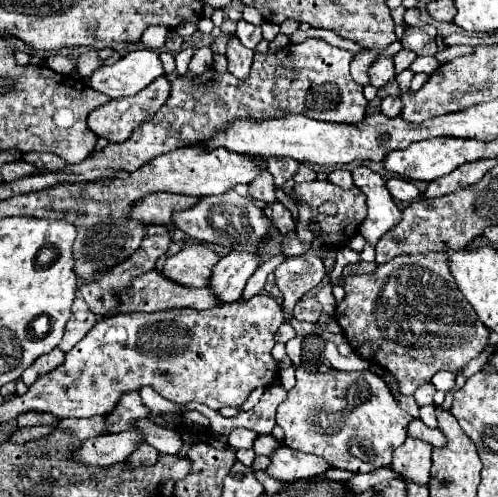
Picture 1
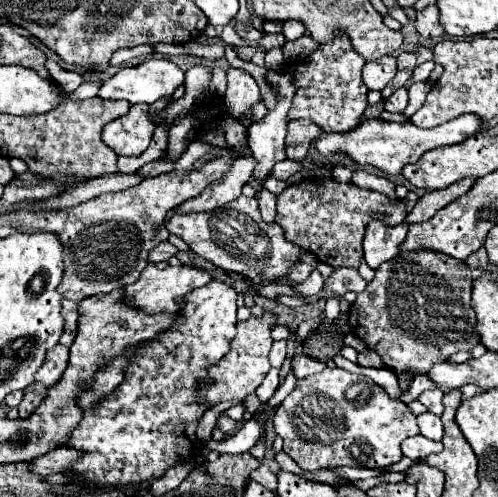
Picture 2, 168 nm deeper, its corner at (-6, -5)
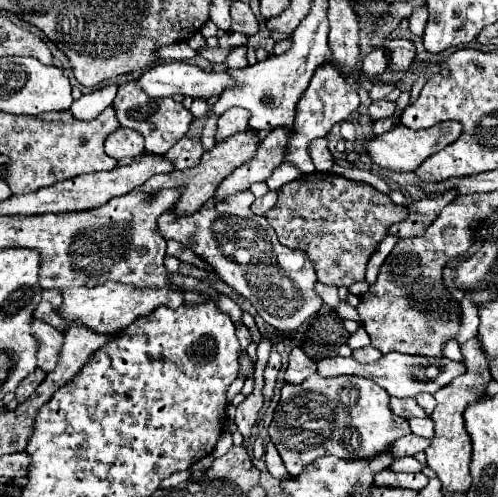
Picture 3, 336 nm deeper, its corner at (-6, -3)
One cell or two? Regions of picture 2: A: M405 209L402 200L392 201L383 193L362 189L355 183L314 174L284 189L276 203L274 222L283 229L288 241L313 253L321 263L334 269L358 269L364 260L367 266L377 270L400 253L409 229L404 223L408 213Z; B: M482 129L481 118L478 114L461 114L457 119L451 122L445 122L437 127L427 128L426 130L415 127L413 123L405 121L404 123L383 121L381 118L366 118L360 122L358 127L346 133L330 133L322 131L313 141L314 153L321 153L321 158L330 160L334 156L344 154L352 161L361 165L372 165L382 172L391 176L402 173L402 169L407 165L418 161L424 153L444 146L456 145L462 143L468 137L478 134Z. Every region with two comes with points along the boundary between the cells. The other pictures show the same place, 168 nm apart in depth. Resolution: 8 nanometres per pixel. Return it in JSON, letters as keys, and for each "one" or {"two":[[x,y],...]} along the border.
{"A":{"two":[[403,222],[390,226],[377,217],[373,218],[363,233],[363,259]]},"B":"one"}

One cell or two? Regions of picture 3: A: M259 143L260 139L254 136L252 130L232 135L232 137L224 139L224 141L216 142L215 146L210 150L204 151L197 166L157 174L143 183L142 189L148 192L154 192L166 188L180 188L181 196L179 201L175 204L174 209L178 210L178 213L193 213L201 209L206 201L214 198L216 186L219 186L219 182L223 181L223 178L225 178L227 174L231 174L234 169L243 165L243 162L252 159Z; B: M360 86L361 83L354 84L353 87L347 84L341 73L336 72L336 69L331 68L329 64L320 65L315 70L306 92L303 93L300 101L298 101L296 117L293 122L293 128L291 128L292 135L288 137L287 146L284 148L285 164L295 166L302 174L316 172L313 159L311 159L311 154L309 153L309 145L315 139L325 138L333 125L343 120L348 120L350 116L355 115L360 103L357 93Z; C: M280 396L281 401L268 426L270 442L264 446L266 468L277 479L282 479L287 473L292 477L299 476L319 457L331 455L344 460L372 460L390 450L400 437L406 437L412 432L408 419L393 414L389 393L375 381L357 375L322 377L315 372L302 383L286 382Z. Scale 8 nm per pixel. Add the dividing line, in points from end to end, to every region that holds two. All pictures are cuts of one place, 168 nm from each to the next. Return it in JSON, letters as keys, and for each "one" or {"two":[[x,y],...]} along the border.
{"A":"one","B":"one","C":{"two":[[270,442],[274,444],[288,472]]}}

